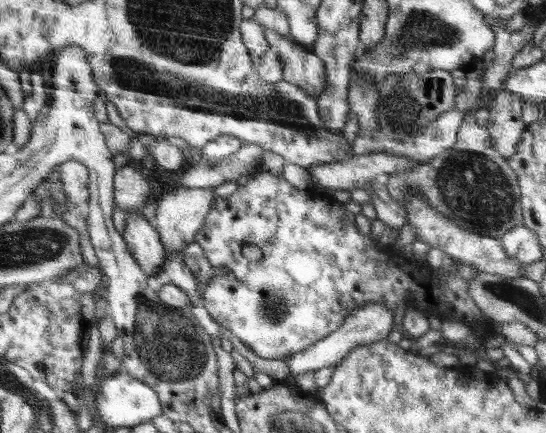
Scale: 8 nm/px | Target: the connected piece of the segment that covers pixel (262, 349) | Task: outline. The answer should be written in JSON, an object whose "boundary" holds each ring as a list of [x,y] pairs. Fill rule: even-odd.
{"boundary":[[[261,169],[252,179],[228,196],[218,198],[204,219],[203,227],[196,232],[194,241],[202,248],[212,268],[227,268],[226,274],[212,277],[203,294],[203,307],[209,315],[228,328],[242,344],[252,348],[254,354],[268,360],[291,357],[295,352],[311,347],[334,332],[355,308],[383,302],[399,315],[406,309],[407,302],[418,302],[419,293],[426,289],[430,296],[438,291],[444,300],[444,310],[450,310],[451,320],[468,326],[467,352],[480,350],[488,335],[500,333],[498,323],[486,316],[469,295],[468,283],[478,275],[472,266],[447,260],[439,269],[425,274],[418,264],[406,262],[400,256],[390,256],[384,244],[378,243],[372,235],[363,235],[356,227],[356,215],[347,211],[343,203],[330,197],[321,197],[313,190],[299,190],[281,176],[274,176]],[[253,244],[262,249],[263,257],[258,262],[250,262],[242,255],[242,246]]]}

